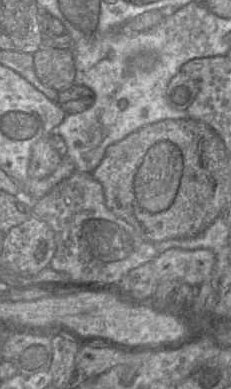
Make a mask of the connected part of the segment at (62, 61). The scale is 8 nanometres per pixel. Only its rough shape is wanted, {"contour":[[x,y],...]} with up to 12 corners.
{"contour":[[71,49],[33,53],[34,70],[47,87],[74,84]]}

